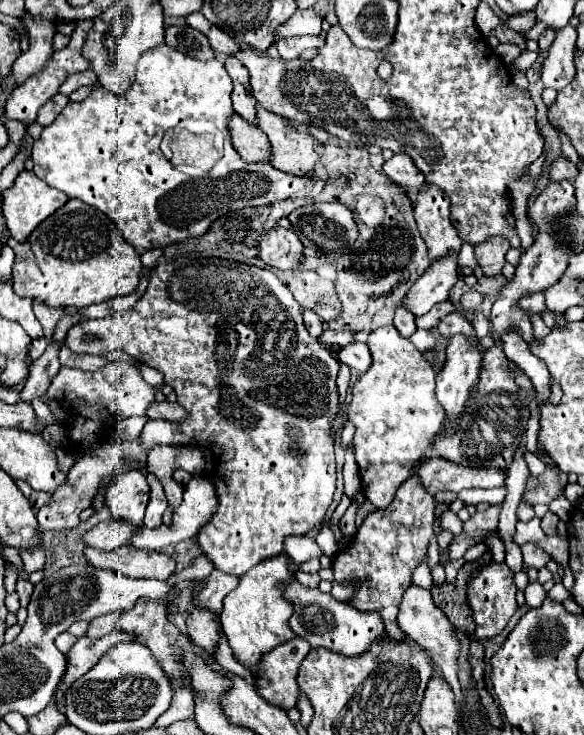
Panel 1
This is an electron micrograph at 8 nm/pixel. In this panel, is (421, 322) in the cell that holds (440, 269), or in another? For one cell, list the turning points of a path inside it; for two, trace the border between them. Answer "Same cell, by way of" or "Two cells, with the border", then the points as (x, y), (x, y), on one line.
Two cells, with the border (416, 317), (421, 317), (422, 315), (425, 315), (437, 303), (445, 302), (449, 299)

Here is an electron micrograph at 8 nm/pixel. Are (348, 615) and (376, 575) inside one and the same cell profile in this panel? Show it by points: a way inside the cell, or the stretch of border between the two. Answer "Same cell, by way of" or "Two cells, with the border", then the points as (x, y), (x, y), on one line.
Two cells, with the border (348, 601), (350, 605), (356, 606), (363, 612), (378, 612), (385, 623), (386, 633), (391, 638), (403, 640)

